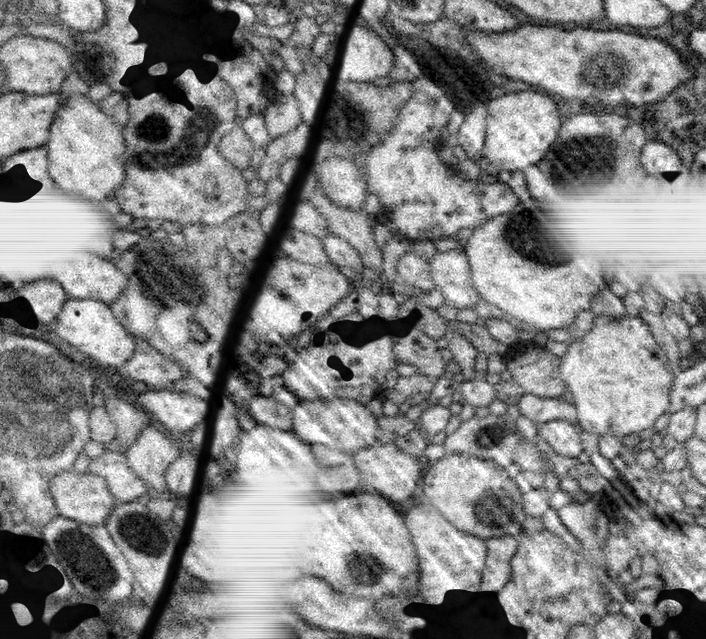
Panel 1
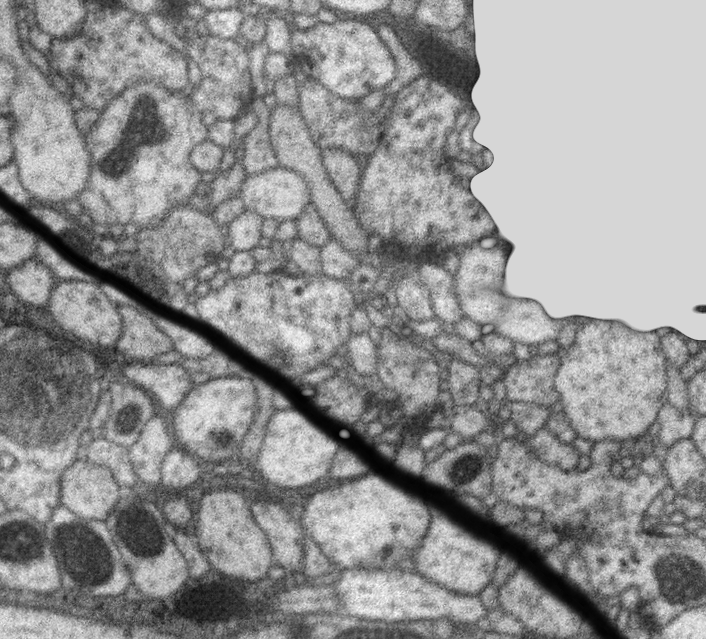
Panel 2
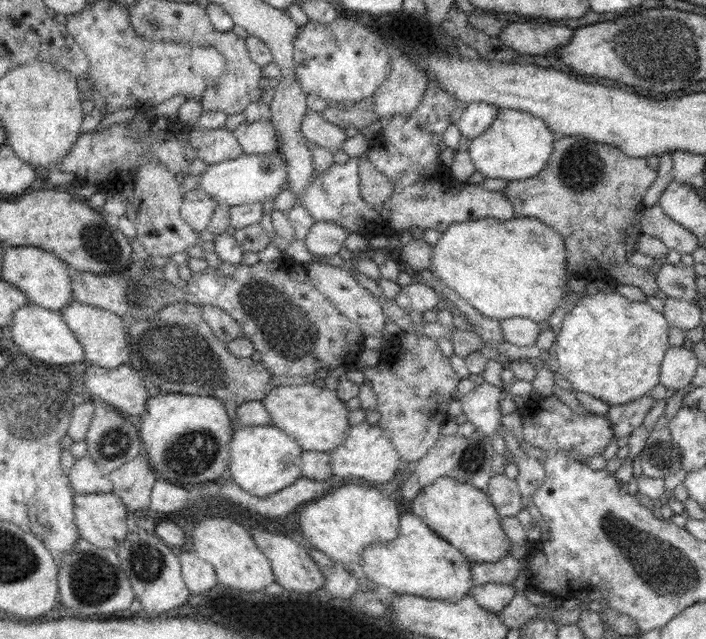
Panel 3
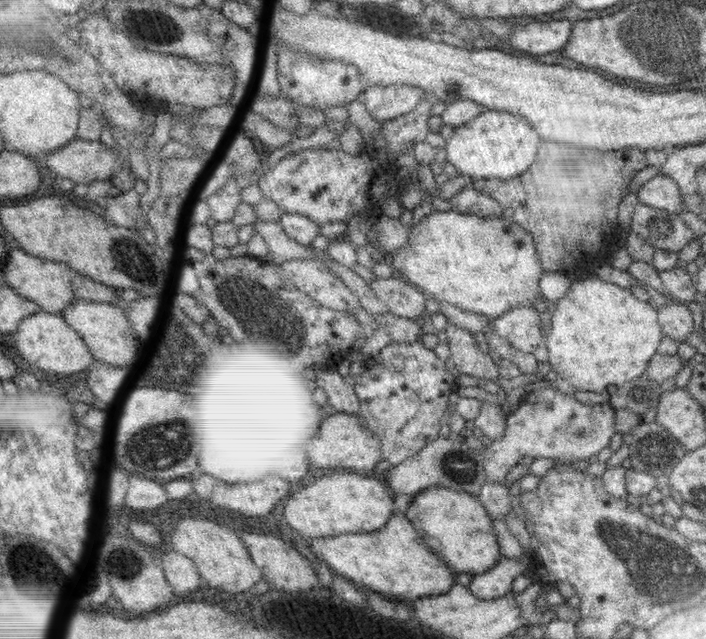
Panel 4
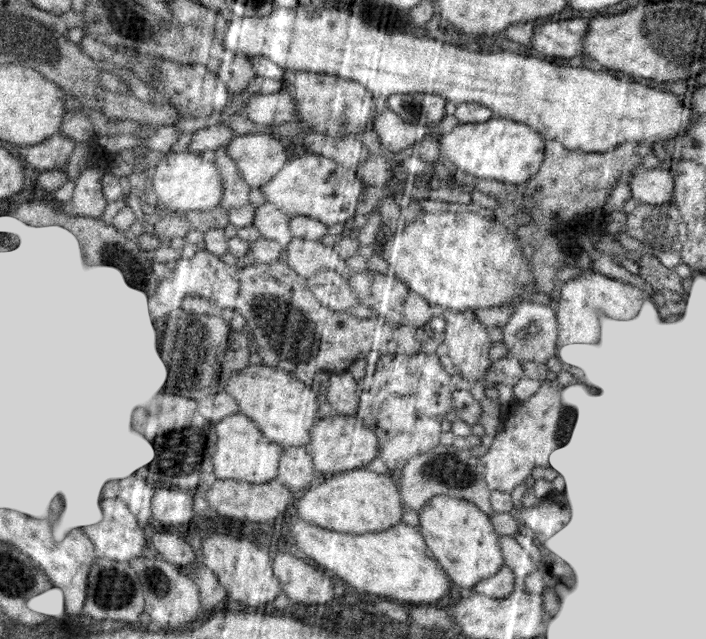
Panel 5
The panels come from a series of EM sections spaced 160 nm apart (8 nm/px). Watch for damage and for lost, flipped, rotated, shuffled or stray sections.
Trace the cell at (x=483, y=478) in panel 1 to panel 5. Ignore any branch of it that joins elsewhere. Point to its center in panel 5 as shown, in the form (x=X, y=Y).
(x=461, y=538)

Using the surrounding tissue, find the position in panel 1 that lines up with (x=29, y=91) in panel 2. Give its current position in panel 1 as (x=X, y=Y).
(x=49, y=74)

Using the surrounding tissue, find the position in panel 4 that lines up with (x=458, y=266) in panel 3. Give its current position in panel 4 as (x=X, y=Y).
(x=448, y=263)

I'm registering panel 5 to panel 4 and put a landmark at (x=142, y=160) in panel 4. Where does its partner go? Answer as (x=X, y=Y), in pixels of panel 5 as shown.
(x=128, y=156)

